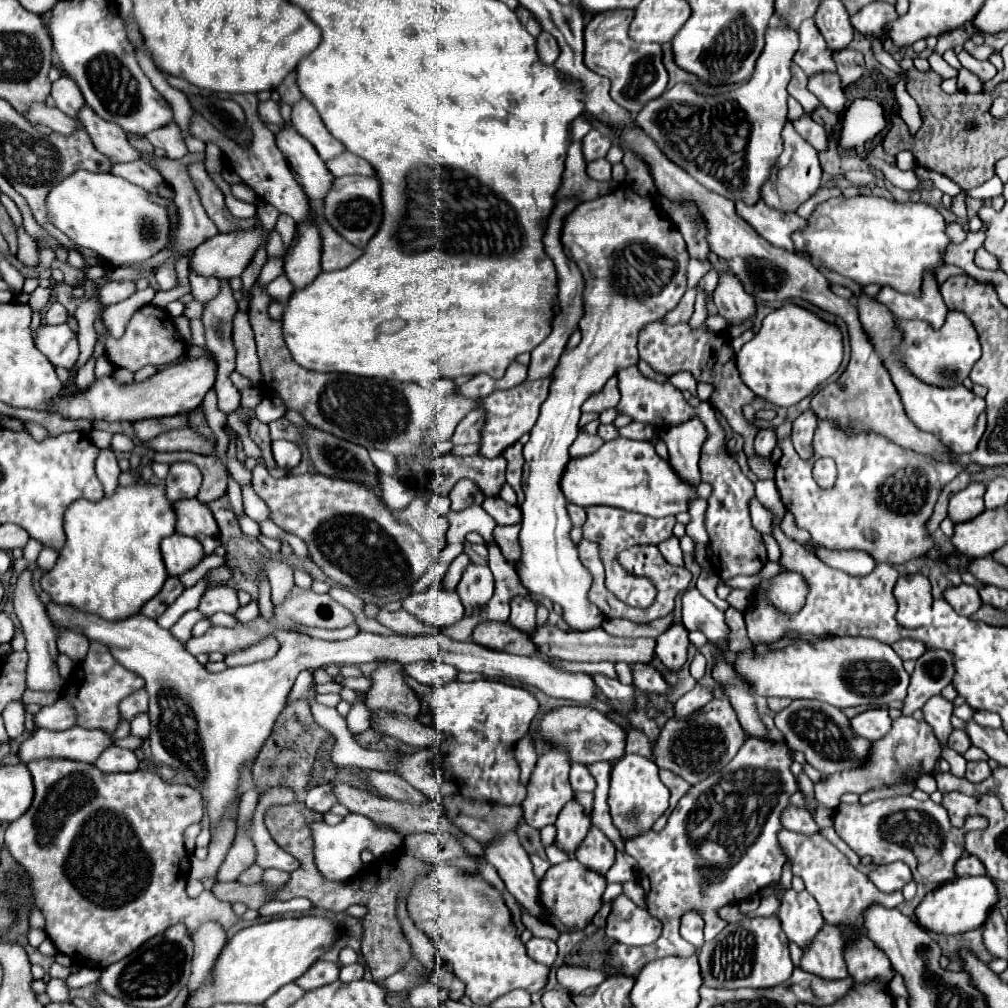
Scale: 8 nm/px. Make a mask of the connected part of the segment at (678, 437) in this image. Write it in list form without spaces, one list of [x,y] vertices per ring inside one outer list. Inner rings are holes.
[[[693,418],[691,422],[679,424],[675,428],[661,430],[661,440],[669,448],[669,464],[679,476],[681,482],[685,482],[691,488],[699,486],[699,452],[705,442],[705,426]]]

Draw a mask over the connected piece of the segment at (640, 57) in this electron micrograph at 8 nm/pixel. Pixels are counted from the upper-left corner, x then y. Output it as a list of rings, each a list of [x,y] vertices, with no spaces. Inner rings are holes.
[[[625,12],[621,26],[601,26],[603,18],[595,16],[585,26],[585,64],[591,72],[611,80],[611,98],[631,114],[637,114],[647,102],[659,98],[667,88],[667,72],[661,62],[659,44],[639,44],[631,42],[627,34],[627,24],[631,22],[633,12]]]

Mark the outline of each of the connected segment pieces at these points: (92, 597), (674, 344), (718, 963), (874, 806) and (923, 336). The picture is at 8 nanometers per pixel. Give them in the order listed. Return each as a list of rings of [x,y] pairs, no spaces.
[[[135,484],[119,488],[115,496],[99,502],[77,500],[65,514],[67,542],[59,552],[57,564],[43,574],[41,588],[51,594],[51,600],[59,606],[73,606],[87,614],[97,614],[105,620],[117,622],[135,616],[145,602],[149,602],[167,580],[167,570],[161,560],[159,542],[175,532],[175,514],[171,514],[171,502],[165,496],[163,486]]]
[[[655,320],[643,328],[643,334],[639,334],[639,358],[643,358],[655,372],[661,372],[665,376],[671,376],[681,370],[688,370],[698,383],[711,384],[713,386],[711,406],[727,418],[733,432],[743,434],[745,438],[751,438],[751,440],[745,440],[745,454],[747,454],[747,462],[749,462],[751,472],[759,480],[773,478],[775,464],[755,456],[753,438],[757,434],[757,428],[753,428],[743,418],[743,406],[751,404],[755,394],[751,394],[751,390],[747,390],[747,386],[741,382],[737,366],[735,366],[735,350],[729,346],[729,340],[725,334],[715,334],[715,332],[707,330],[705,324],[699,330],[695,330],[689,326],[689,322],[667,324],[663,320]]]
[[[773,914],[769,918],[747,916],[739,922],[727,924],[715,940],[703,944],[703,948],[699,950],[699,964],[701,964],[701,974],[705,980],[705,986],[729,988],[729,990],[735,990],[735,988],[771,988],[771,986],[777,986],[779,982],[787,980],[793,972],[793,962],[789,958],[789,940],[783,934],[781,920],[777,914]]]
[[[895,796],[871,802],[867,806],[857,804],[841,804],[835,810],[835,832],[839,838],[857,854],[857,856],[871,856],[875,864],[891,864],[895,860],[907,862],[911,866],[913,878],[919,884],[943,884],[947,880],[955,878],[953,866],[963,854],[963,830],[955,830],[949,822],[947,810],[941,804],[935,804],[931,800],[919,802],[911,796]]]
[[[949,310],[947,320],[939,330],[935,330],[925,320],[895,318],[895,326],[903,332],[903,340],[897,352],[901,354],[901,362],[905,370],[925,384],[939,386],[939,388],[959,386],[969,376],[973,364],[981,358],[981,346],[977,340],[975,326],[959,310]]]

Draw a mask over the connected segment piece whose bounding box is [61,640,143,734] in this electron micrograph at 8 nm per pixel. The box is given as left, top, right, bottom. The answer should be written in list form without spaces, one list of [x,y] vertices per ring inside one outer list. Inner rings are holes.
[[[93,640],[85,660],[73,670],[73,674],[65,682],[65,686],[61,690],[61,698],[67,700],[75,708],[77,726],[101,728],[101,730],[113,734],[121,720],[119,718],[119,702],[141,688],[143,688],[143,678],[127,672],[127,668],[123,668],[119,662],[115,662],[115,658],[111,656],[111,652],[105,644]]]

